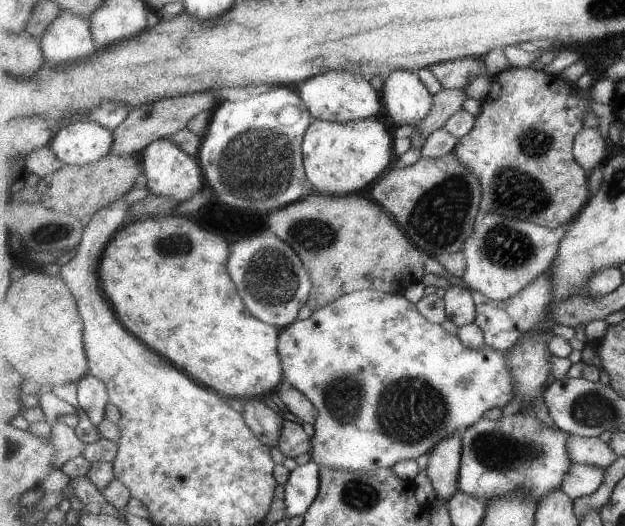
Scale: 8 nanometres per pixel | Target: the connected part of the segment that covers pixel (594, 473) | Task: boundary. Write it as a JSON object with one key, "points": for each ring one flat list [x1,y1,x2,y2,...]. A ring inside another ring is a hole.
{"points":[[574,463,571,471,565,475,563,491,567,492,573,499,577,497,587,497,591,493,595,493,599,489,599,485,603,483,603,473,607,467,595,467,595,465,587,465,587,463]]}

